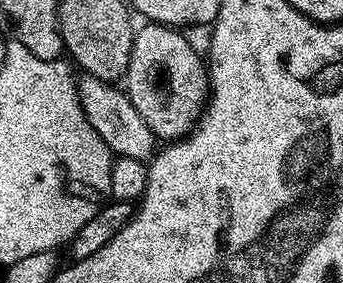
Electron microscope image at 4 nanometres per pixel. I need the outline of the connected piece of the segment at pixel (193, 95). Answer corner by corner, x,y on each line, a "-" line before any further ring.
144,24
135,31
130,52
130,64
126,75
126,93
138,108
138,116
150,124
150,132
154,132
160,140
179,140
185,134
192,133
192,127
200,121
200,115
206,109
208,100
208,71
203,57
196,55
196,50
183,38
179,29
159,24

